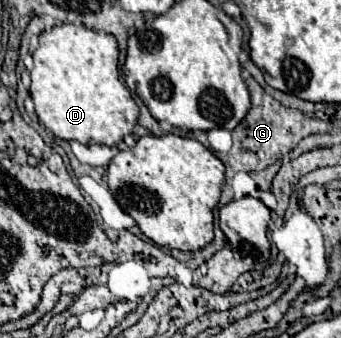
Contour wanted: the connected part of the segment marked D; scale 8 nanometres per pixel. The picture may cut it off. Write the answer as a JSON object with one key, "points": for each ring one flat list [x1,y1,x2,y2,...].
{"points":[[63,24,55,26,49,32,41,32,39,48,33,52,33,70,31,70,31,98,35,102,35,112,39,122,45,124,57,138,63,140,77,140,81,144,105,144,105,146,119,146,127,134,133,132,139,106,131,98,127,86,119,80,117,60,119,48,113,34,107,32,93,32,85,26]]}

